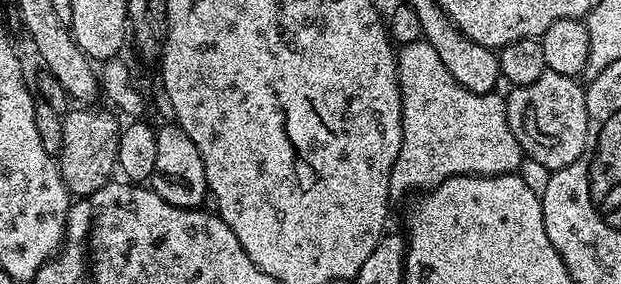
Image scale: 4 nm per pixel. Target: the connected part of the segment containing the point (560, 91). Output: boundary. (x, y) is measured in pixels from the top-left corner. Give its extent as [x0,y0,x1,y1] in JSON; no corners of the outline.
[506,70,589,170]

